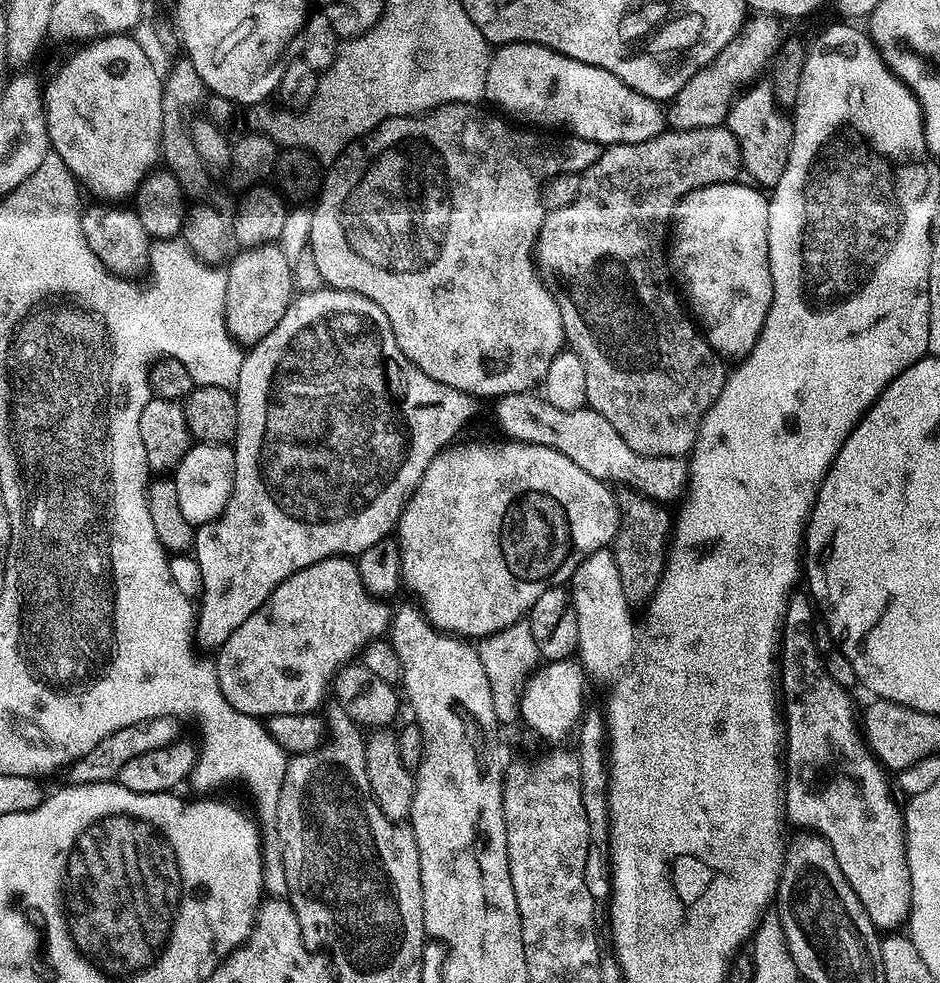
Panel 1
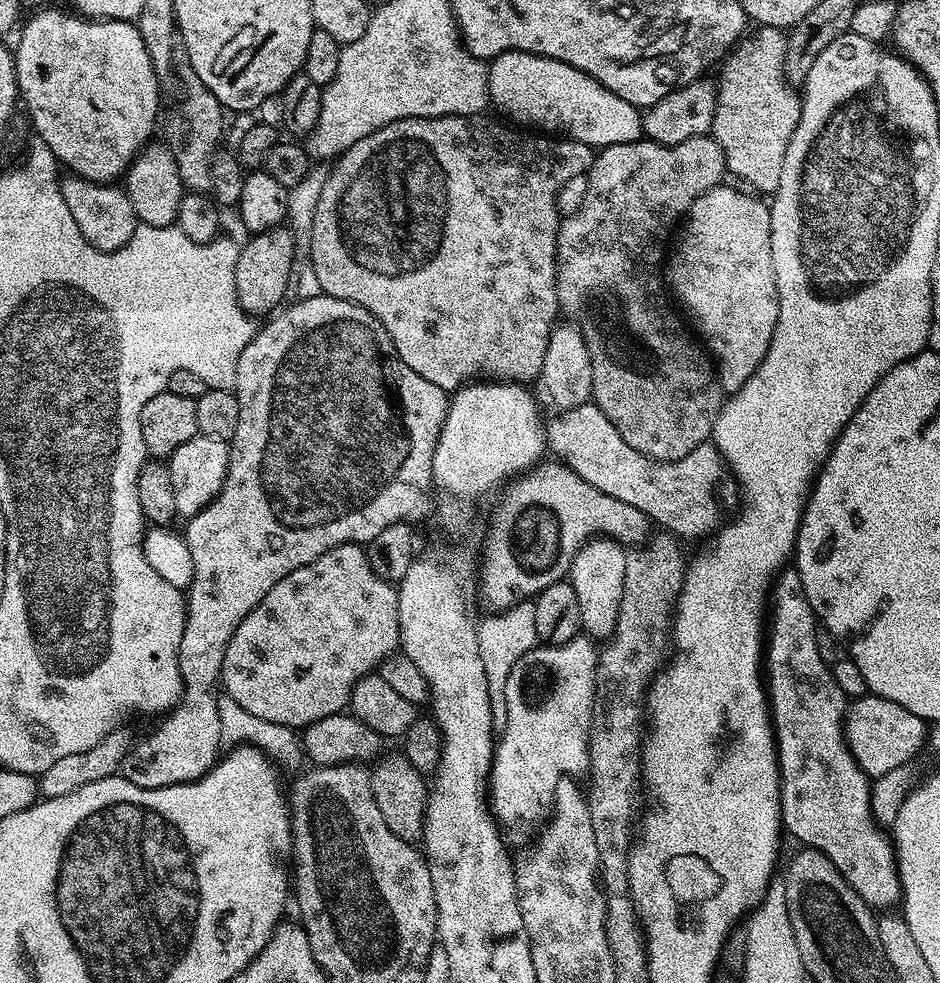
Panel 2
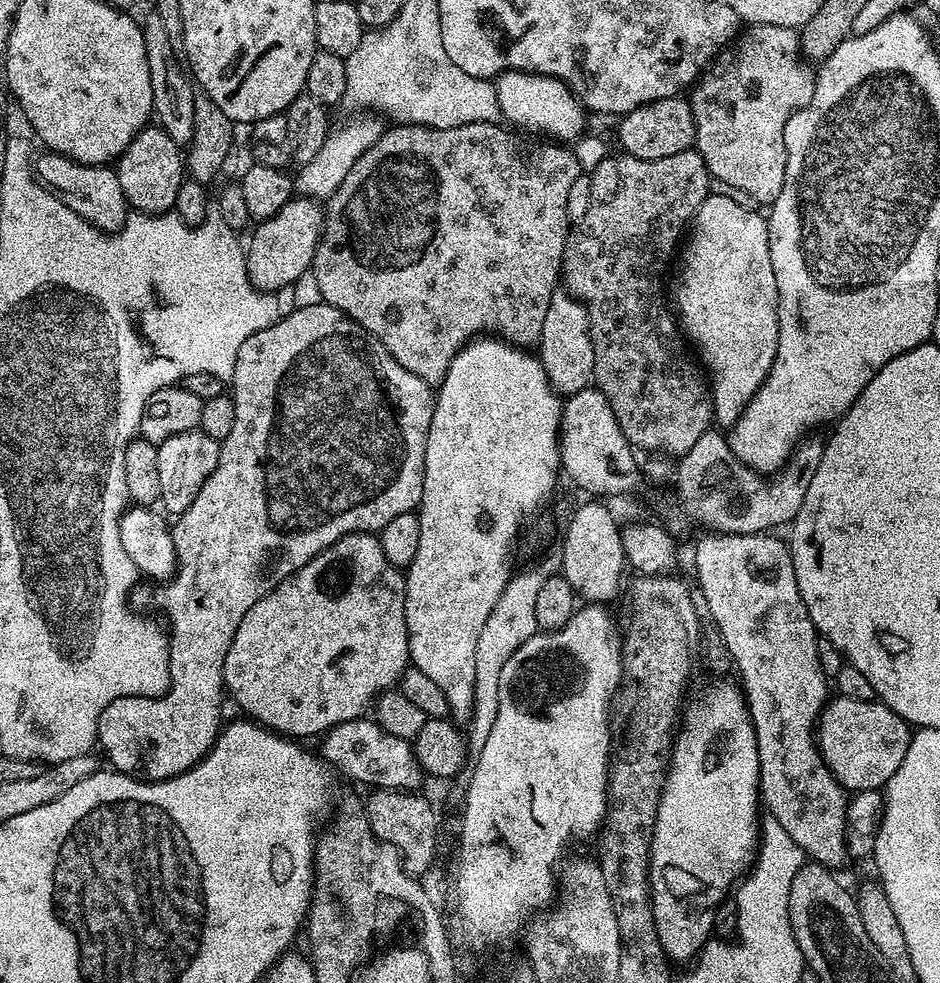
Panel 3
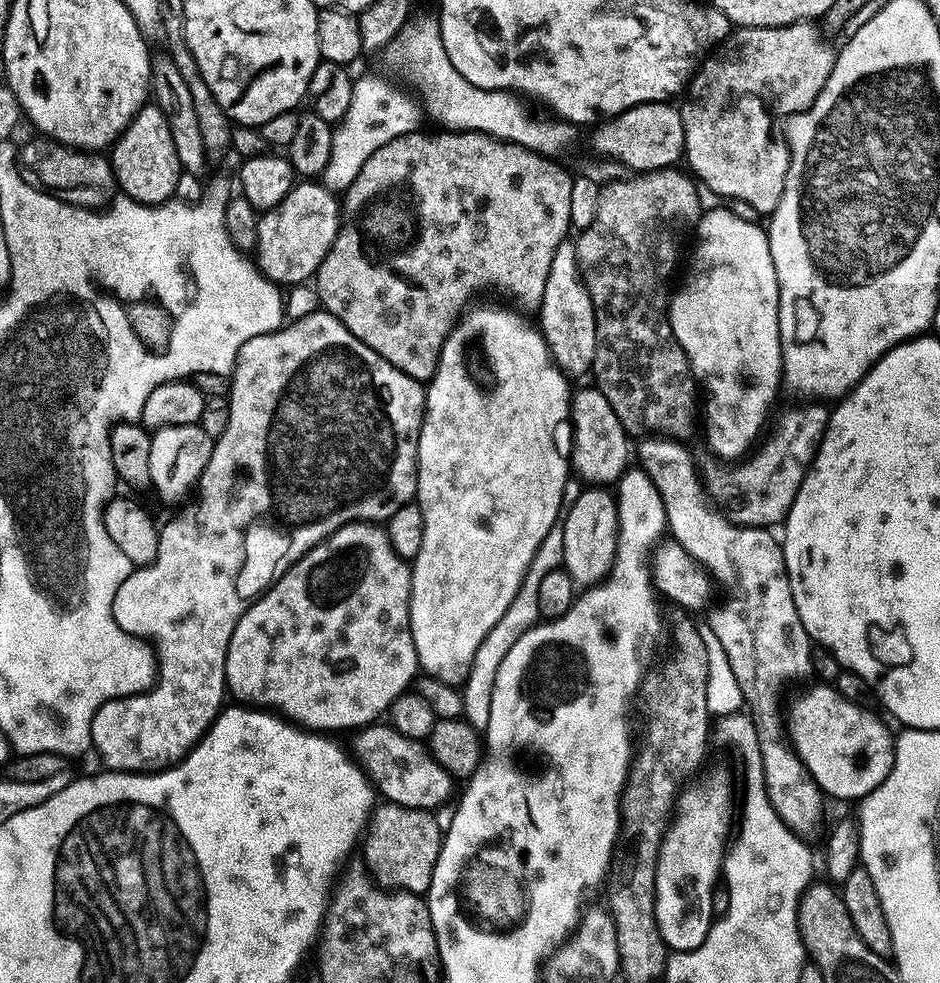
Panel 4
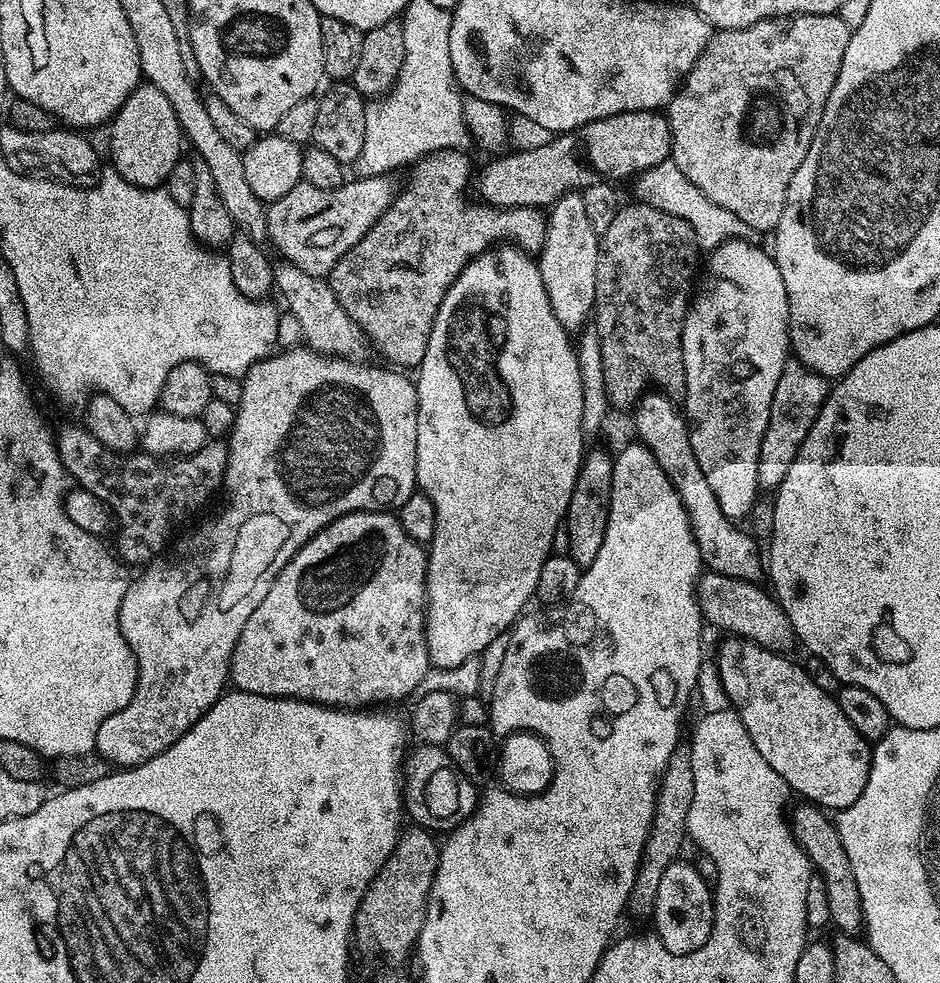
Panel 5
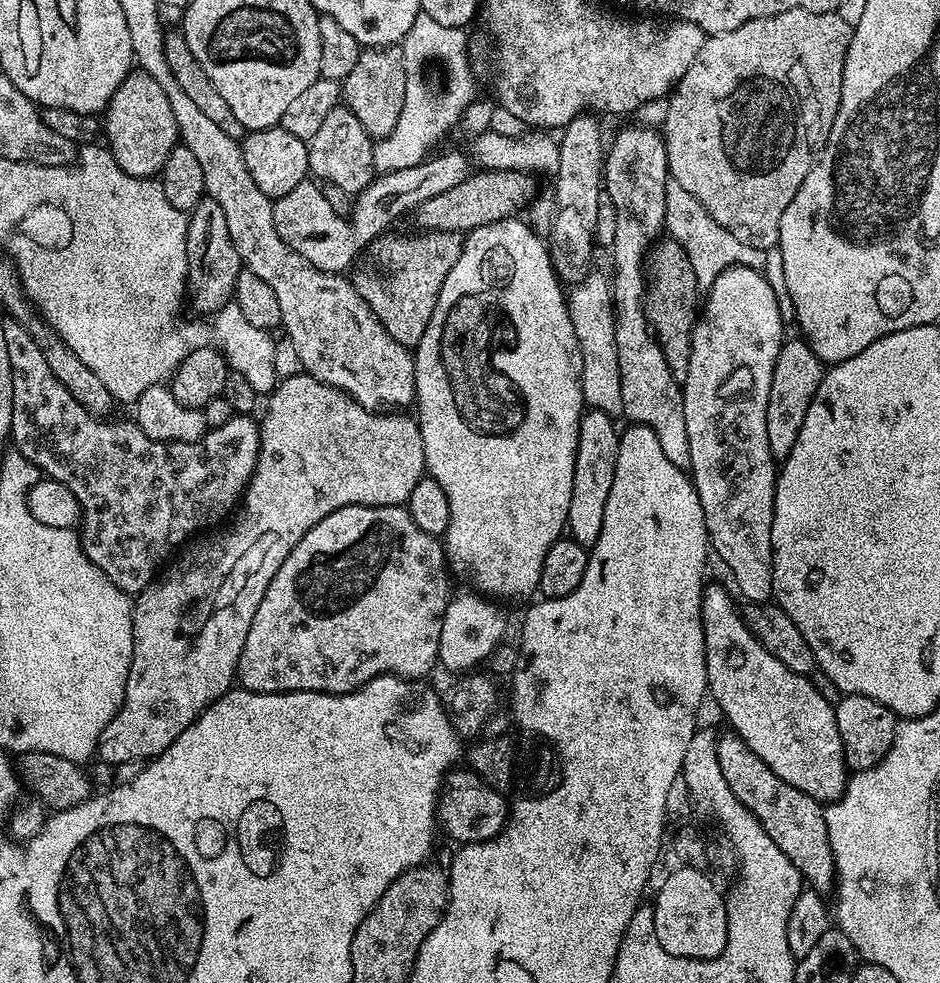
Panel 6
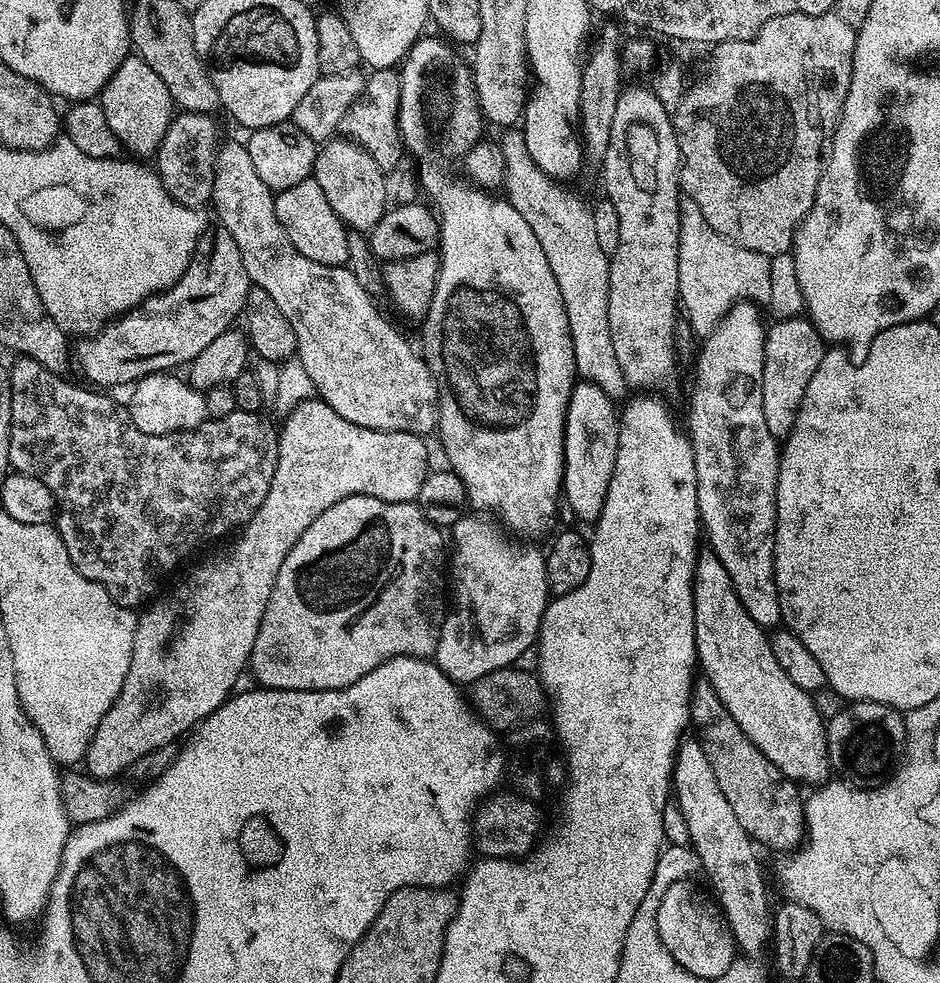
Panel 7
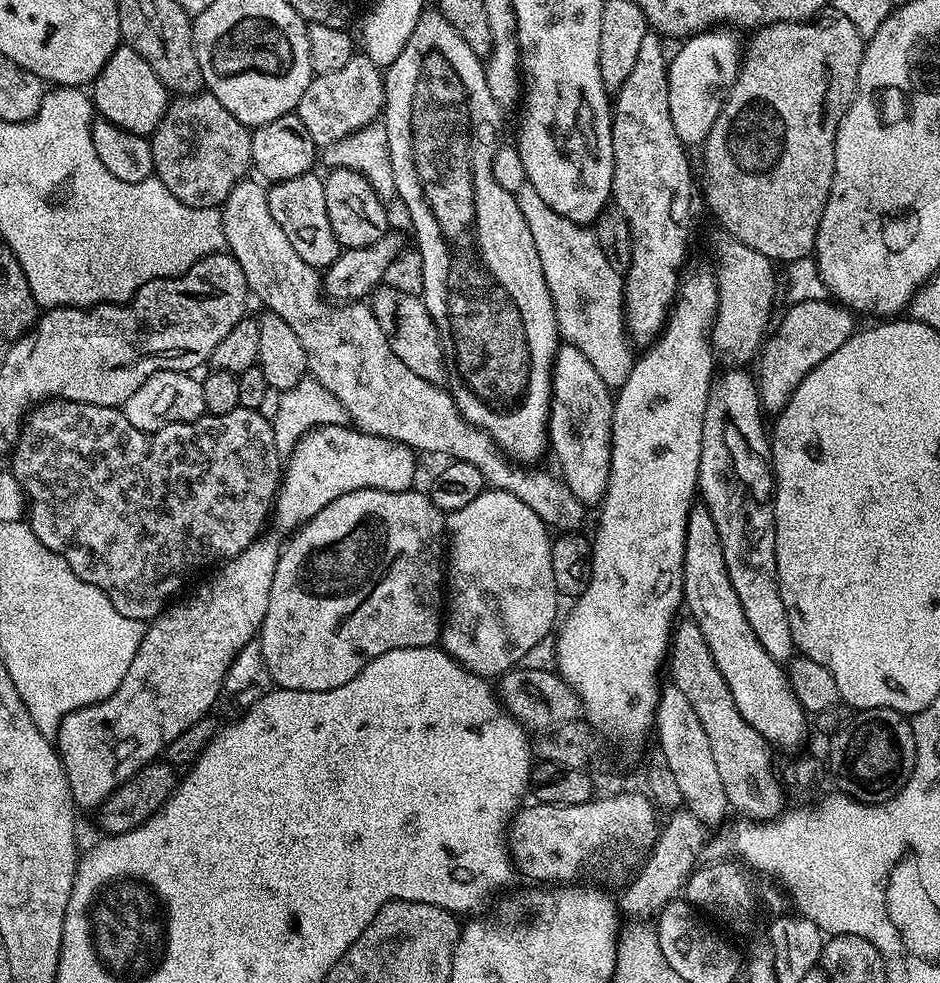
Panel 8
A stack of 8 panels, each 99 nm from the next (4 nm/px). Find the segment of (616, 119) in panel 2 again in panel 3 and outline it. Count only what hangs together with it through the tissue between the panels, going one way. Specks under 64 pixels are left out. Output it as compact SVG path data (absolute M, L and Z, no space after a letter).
M509 70L495 77L494 83L501 117L509 125L520 130L524 130L524 127L533 128L536 132L545 132L548 135L545 137L555 138L560 142L575 141L585 131L585 109L578 100L576 105L576 100L572 97L573 89L555 76Z

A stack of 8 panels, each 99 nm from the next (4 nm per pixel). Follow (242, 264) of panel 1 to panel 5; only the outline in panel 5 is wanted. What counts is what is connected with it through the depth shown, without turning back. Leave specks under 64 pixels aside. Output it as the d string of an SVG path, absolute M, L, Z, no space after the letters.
M391 175L386 176L365 176L363 178L352 178L343 183L339 189L318 189L308 183L302 182L290 190L290 194L282 194L282 198L271 201L267 205L268 234L267 239L284 255L283 259L293 264L306 274L311 276L327 277L332 267L346 254L353 246L364 237L382 218L382 214L392 205L396 199L398 184L392 181Z

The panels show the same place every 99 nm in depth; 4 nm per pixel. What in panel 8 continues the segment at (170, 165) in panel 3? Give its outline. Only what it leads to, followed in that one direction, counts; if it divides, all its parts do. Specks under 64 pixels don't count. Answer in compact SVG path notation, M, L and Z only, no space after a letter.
M127 46L116 48L114 54L110 54L110 62L106 62L106 66L98 74L98 78L90 85L90 95L95 111L103 119L114 122L119 128L130 134L147 137L151 137L158 122L162 122L170 103L170 93L158 78L158 74L154 74L154 70L150 70L150 62L146 62L146 58L142 58L142 54L138 54L138 50Z

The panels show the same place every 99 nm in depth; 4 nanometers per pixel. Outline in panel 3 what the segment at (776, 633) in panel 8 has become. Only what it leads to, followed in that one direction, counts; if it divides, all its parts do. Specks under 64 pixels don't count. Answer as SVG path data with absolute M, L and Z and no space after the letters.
M708 195L692 218L692 237L690 232L688 245L687 240L683 245L684 257L680 260L680 277L676 280L676 304L674 300L674 312L683 335L700 347L699 359L702 364L704 359L703 367L710 381L715 423L725 426L736 423L768 376L776 357L780 329L780 295L770 262L768 221L732 196Z

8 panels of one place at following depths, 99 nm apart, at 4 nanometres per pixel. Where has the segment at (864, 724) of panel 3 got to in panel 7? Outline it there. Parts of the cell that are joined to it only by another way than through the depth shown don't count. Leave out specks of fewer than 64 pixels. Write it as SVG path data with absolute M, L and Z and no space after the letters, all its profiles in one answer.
M704 550L697 555L696 569L694 570L694 578L692 579L692 589L694 590L694 638L696 639L696 658L703 679L708 680L710 686L714 686L714 690L718 694L722 706L726 706L726 710L730 710L730 718L734 718L734 722L738 722L738 726L742 726L742 734L746 738L750 738L750 742L754 742L754 746L758 746L758 750L762 750L762 754L766 754L766 758L770 758L770 762L774 762L774 766L778 766L778 770L782 770L782 774L786 778L795 780L797 785L800 786L805 786L804 784L812 784L808 786L819 786L825 783L830 776L830 765L828 762L828 730L825 717L820 717L820 712L816 709L815 702L812 701L815 700L813 693L807 692L806 690L798 690L798 686L794 686L794 682L790 682L786 670L782 670L782 666L778 666L778 658L774 658L774 654L772 653L771 639L766 635L765 629L759 628L754 622L754 618L750 618L750 614L746 614L746 606L742 606L742 602L738 598L738 594L730 582L730 574L726 574L726 566L722 566L718 554L714 554L710 550Z

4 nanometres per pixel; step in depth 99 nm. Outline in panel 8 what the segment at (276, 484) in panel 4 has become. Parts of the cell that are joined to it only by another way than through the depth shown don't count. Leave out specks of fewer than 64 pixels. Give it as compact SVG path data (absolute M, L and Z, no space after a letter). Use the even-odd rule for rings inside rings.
M324 424L321 428L312 428L296 443L294 450L287 453L286 463L282 468L282 479L278 493L274 498L274 516L282 528L299 529L313 520L334 498L342 498L342 494L350 494L363 488L377 488L391 492L407 492L416 480L417 453L413 449L399 444L396 440L387 440L381 436L371 436L369 432L361 432L355 426L343 424ZM256 539L250 547L242 550L242 554L238 554L233 560L223 561L211 573L213 576L209 580L202 581L185 600L177 599L175 601L177 604L173 608L171 605L171 607L161 612L155 620L151 621L145 627L142 642L134 654L134 662L130 662L130 670L126 670L126 678L122 678L122 686L118 686L118 690L114 690L114 694L110 694L110 698L100 701L99 704L91 704L85 708L74 710L62 718L60 728L56 731L54 737L54 744L59 751L60 761L64 763L66 778L70 782L70 790L72 791L72 800L76 804L77 809L99 809L100 803L119 784L124 784L128 781L139 768L145 768L147 764L153 763L163 753L164 749L167 748L168 744L174 742L174 738L178 738L178 734L182 734L182 730L190 730L190 726L194 726L211 713L208 711L215 706L216 699L219 698L220 692L222 693L224 675L227 674L228 667L231 666L236 654L241 652L245 645L253 643L254 637L259 633L260 623L266 618L266 606L270 606L270 586L274 586L274 570L278 566L278 558L280 557L282 548L279 543L276 545L274 541L264 539Z

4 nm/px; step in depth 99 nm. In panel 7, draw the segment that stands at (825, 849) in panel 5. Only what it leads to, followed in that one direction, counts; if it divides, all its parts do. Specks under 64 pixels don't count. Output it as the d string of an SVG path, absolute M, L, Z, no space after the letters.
M700 678L693 683L690 710L691 723L700 727L698 739L714 770L714 778L718 778L718 787L726 794L726 802L730 802L742 830L746 830L757 845L777 848L780 854L793 851L806 836L805 797L796 781L786 778L782 770L778 770L778 766L774 766L774 762L742 734L742 726L730 718L730 710L722 706L708 680Z

